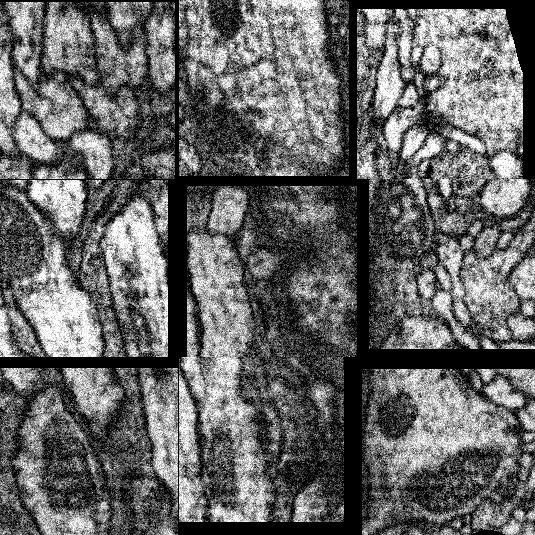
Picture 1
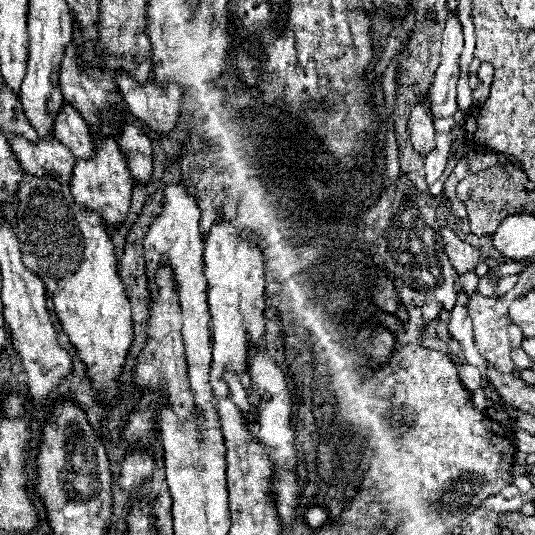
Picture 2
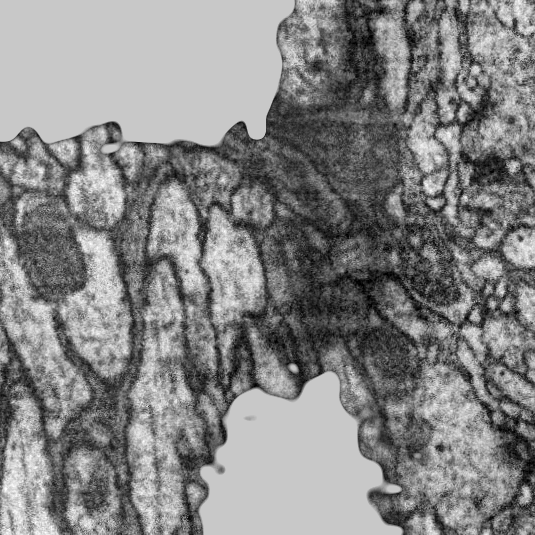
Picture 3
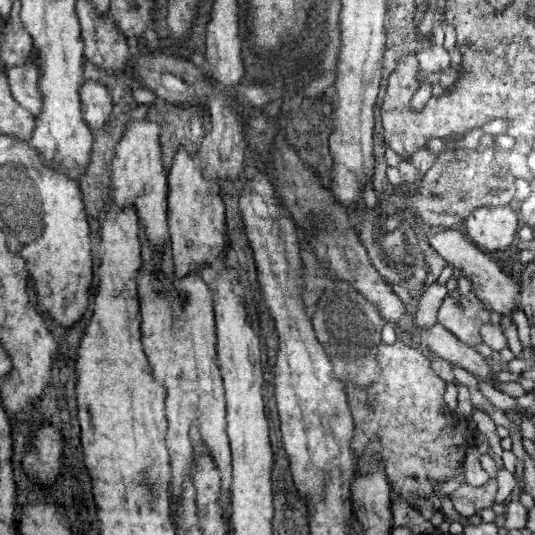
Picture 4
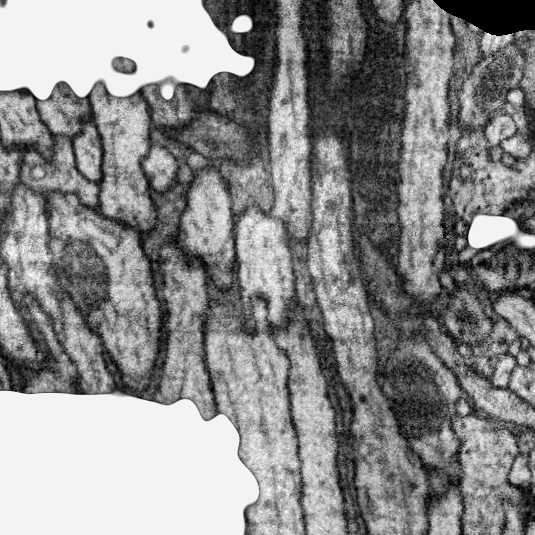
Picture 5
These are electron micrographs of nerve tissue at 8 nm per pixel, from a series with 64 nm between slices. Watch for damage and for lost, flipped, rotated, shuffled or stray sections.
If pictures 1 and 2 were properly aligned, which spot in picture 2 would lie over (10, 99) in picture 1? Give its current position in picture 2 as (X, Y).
(60, 100)

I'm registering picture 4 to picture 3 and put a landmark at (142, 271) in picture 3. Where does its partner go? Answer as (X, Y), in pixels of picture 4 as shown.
(106, 230)

